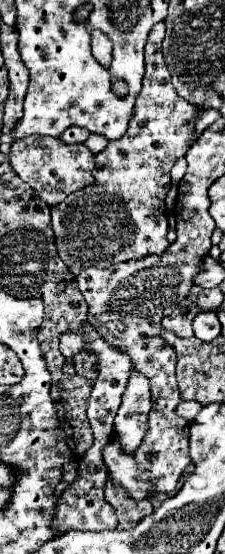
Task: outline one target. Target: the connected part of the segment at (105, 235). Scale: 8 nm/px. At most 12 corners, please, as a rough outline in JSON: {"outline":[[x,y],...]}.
{"outline":[[148,36],[128,132],[96,154],[104,192],[52,206],[74,276],[168,248],[170,168],[202,110]]}

